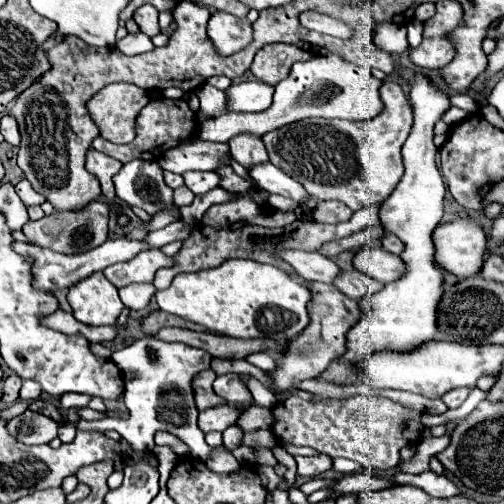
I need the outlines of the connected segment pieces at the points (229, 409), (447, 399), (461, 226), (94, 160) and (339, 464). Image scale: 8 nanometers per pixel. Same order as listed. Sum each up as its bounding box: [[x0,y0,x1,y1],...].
[[199,402,251,432],[441,388,469,408],[433,220,487,278],[87,150,121,198],[333,458,367,474]]

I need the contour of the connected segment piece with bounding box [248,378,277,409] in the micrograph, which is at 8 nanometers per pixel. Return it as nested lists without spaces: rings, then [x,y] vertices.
[[[249,378],[248,387],[258,407],[273,408],[277,404],[276,396],[256,378]]]

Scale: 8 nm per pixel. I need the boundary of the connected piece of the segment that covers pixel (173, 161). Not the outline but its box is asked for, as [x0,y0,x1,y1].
[157,140,229,174]

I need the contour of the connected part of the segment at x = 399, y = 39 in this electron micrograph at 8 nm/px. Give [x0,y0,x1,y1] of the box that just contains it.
[375,24,409,54]

